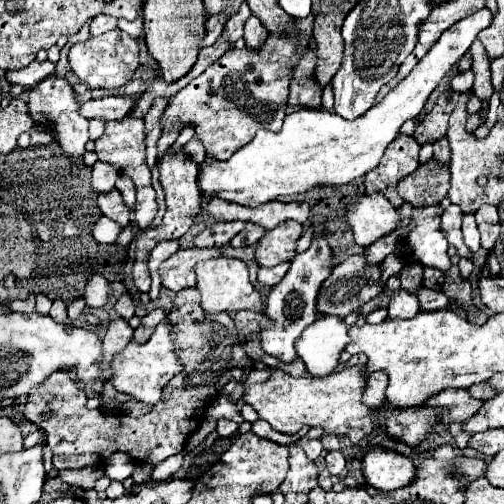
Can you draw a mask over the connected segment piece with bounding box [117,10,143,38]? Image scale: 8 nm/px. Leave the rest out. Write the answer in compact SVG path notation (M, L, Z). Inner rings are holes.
M143 10L139 12L139 16L135 20L125 20L125 18L119 18L117 22L117 28L127 32L131 38L139 38L143 34Z

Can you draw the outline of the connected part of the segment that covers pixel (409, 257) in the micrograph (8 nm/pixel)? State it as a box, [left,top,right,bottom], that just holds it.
[401,204,451,272]

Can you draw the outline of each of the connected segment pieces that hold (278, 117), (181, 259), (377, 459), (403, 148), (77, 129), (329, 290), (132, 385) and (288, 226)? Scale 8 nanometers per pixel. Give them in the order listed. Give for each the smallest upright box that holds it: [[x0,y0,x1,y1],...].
[[161,14,313,160],[159,248,219,292],[361,446,415,492],[363,132,421,208],[29,76,89,162],[317,256,383,318],[109,322,181,404],[255,220,301,268]]

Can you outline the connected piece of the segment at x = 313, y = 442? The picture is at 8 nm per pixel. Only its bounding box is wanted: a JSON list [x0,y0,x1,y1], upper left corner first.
[296,428,323,461]

